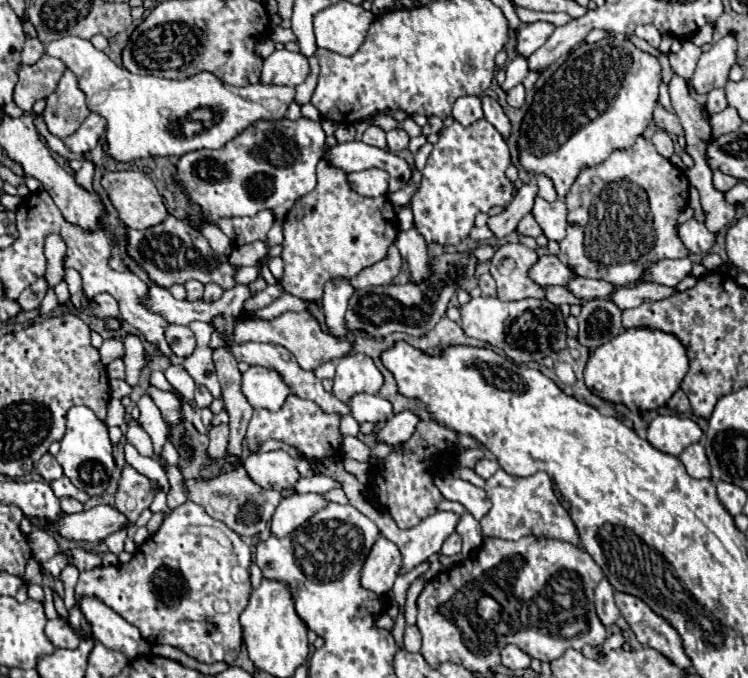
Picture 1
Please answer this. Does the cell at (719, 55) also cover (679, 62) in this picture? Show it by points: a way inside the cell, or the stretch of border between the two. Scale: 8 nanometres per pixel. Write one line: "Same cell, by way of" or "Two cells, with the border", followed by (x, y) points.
Two cells, with the border (687, 81), (690, 81), (692, 79), (698, 60), (700, 59), (700, 56), (703, 53)

